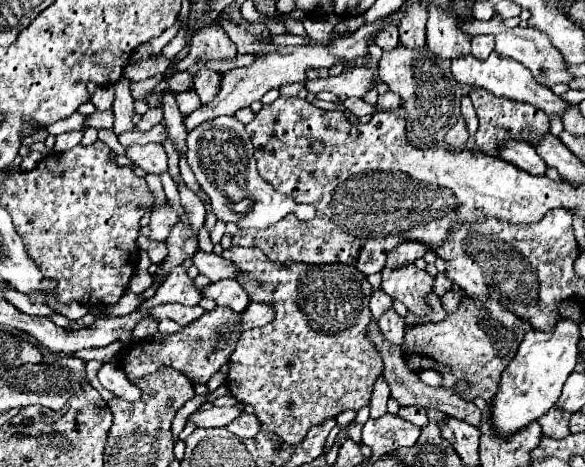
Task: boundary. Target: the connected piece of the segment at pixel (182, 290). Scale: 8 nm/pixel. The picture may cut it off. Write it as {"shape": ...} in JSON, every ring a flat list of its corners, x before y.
{"shape":[[175,267,167,275,167,279,159,287,159,291,151,299,147,299,145,303,139,305,139,311,147,311,147,309,153,309,161,303,171,303,171,301,183,303,183,305,197,305,201,299,203,299,203,295,195,287,193,279,187,277,187,271,183,267]]}

